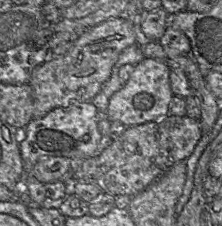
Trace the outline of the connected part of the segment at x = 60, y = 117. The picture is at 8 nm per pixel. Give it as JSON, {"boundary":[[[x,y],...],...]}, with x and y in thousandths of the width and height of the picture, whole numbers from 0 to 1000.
{"boundary":[[[324,451],[302,473],[243,478],[180,522],[149,522],[113,562],[113,611],[86,637],[117,770],[122,845],[144,903],[185,912],[207,885],[203,814],[171,801],[144,752],[194,695],[297,695],[329,712],[378,712],[450,681],[459,597],[441,571],[446,496],[414,451]]]}

